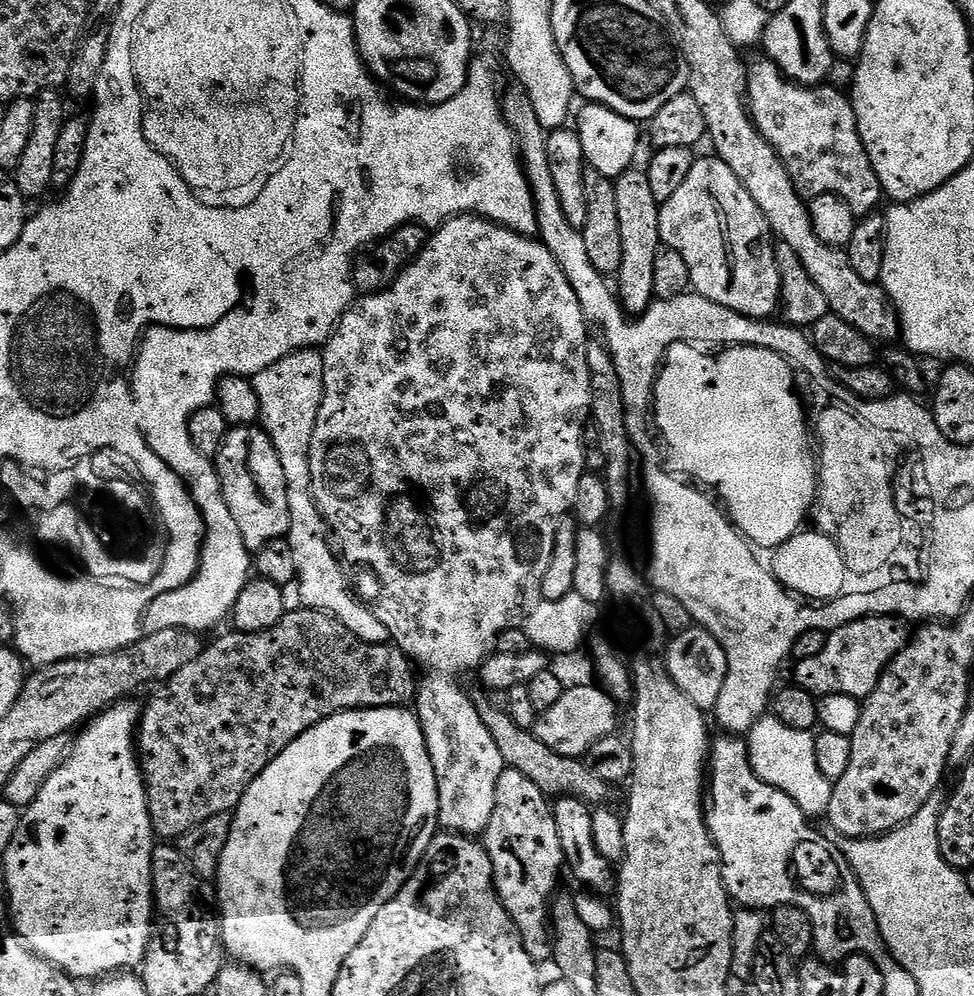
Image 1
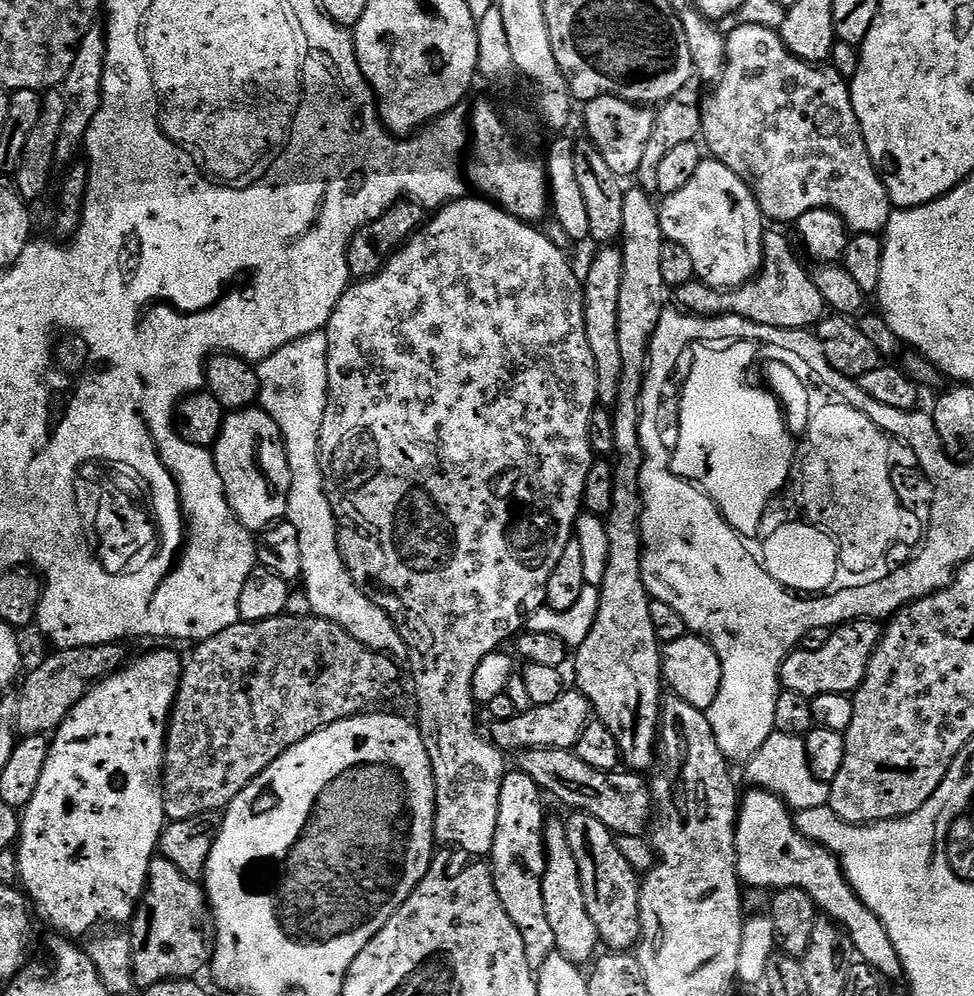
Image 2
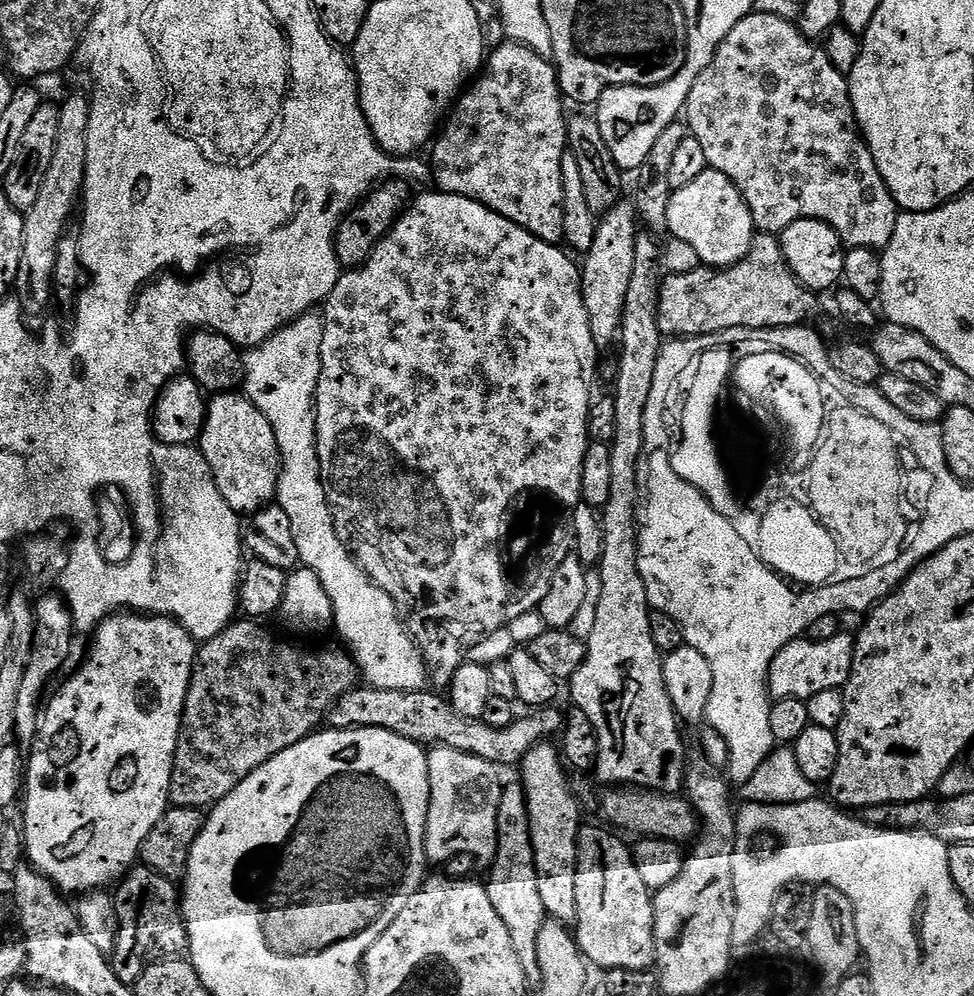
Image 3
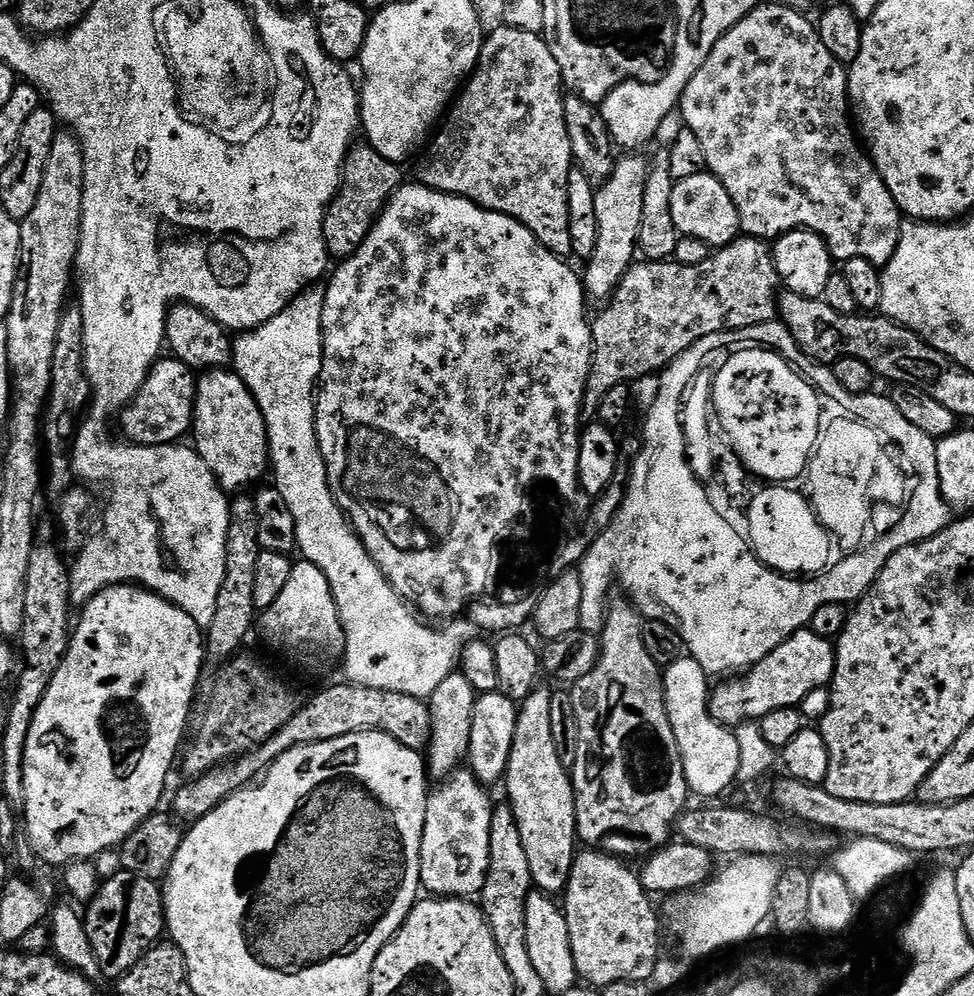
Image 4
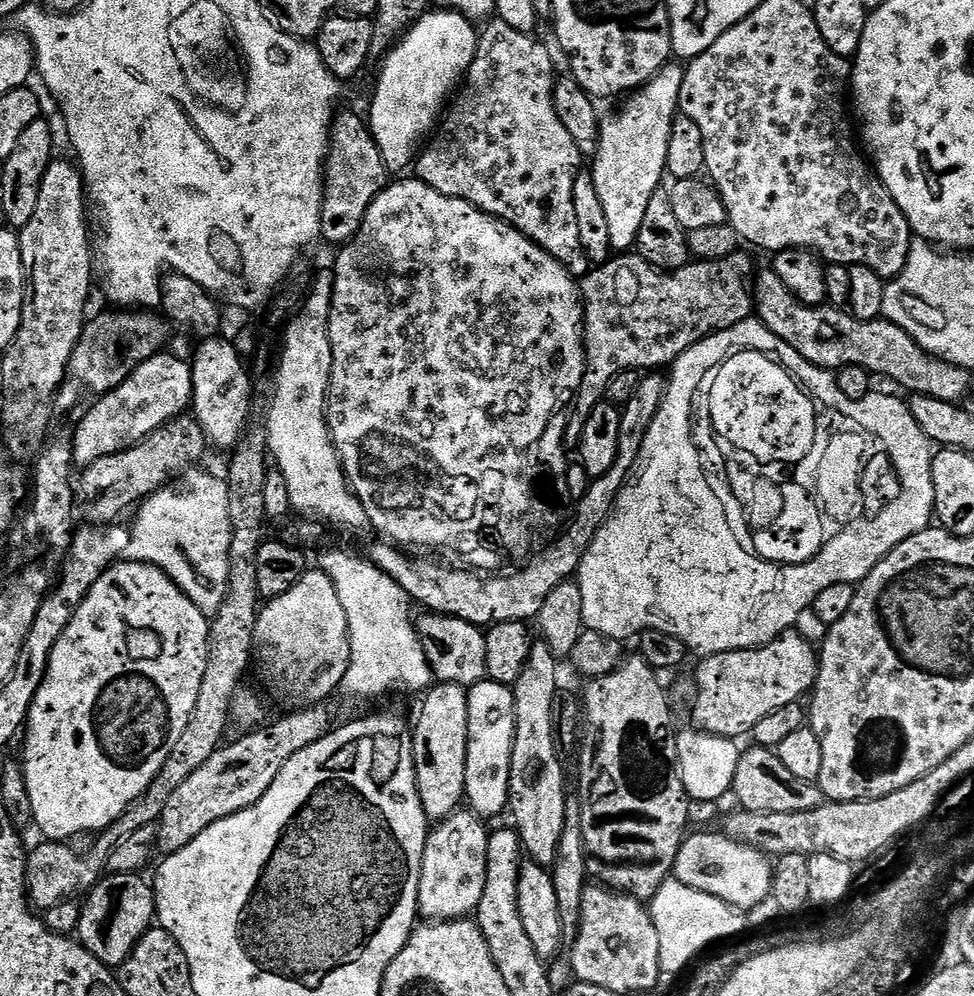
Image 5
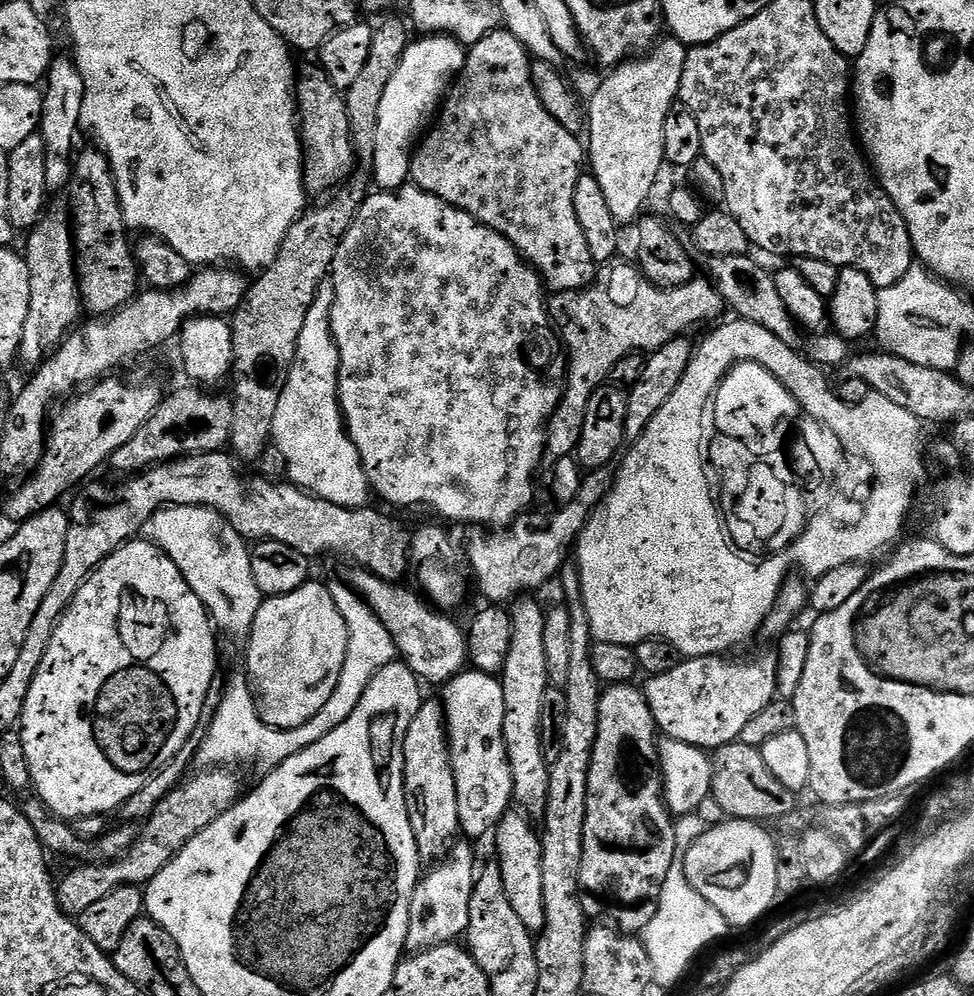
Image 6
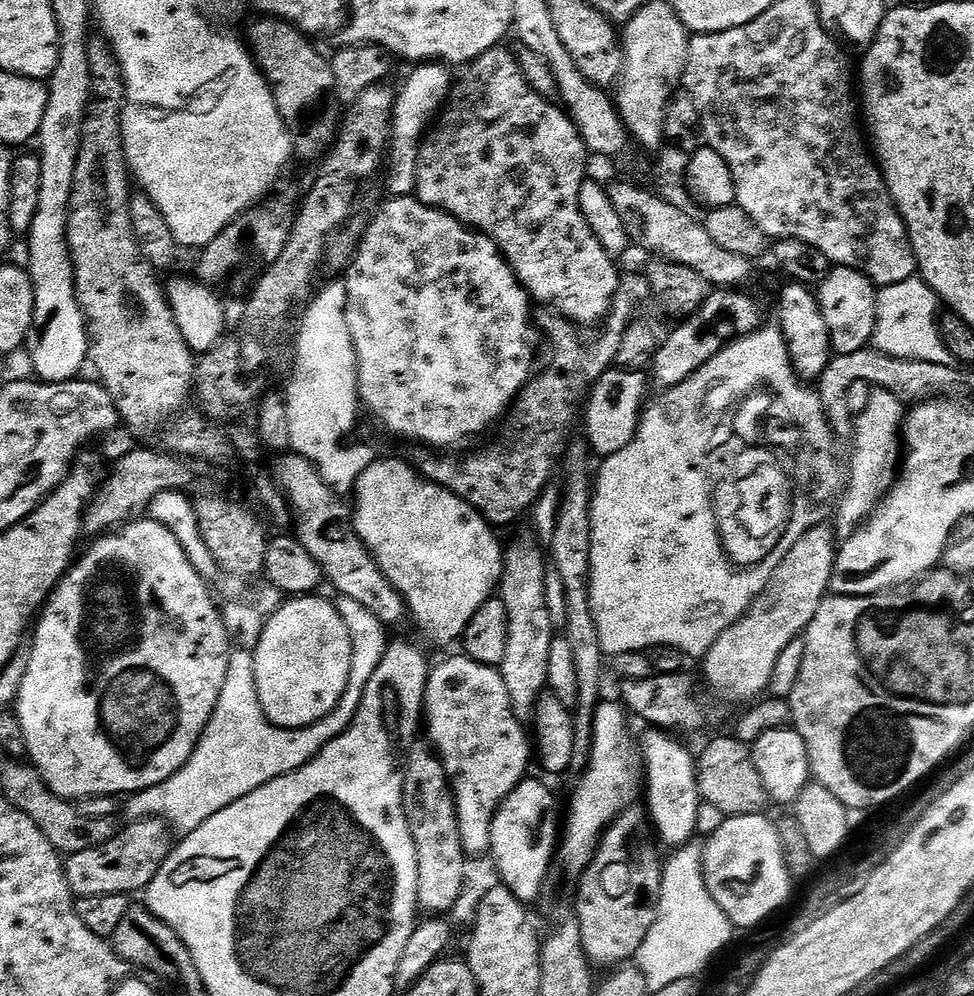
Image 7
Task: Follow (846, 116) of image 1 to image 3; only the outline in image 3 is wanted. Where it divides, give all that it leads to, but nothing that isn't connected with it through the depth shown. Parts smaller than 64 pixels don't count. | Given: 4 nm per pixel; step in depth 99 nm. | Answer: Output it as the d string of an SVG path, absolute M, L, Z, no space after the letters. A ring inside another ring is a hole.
M755 10L749 12L746 18L742 18L742 22L738 22L738 26L734 26L734 30L730 30L730 34L726 34L714 54L714 62L710 62L710 66L702 70L698 82L694 82L688 95L686 111L689 133L698 138L698 143L702 145L709 169L726 174L726 178L732 180L732 185L739 190L746 206L752 211L752 223L760 232L779 234L786 230L786 226L799 220L821 220L837 232L840 241L848 248L882 250L890 242L898 215L896 199L890 194L882 174L878 174L878 166L870 154L868 143L860 135L860 125L856 123L856 112L852 108L847 75L832 65L823 47L815 39L804 35L799 23L778 18L774 14L762 14Z

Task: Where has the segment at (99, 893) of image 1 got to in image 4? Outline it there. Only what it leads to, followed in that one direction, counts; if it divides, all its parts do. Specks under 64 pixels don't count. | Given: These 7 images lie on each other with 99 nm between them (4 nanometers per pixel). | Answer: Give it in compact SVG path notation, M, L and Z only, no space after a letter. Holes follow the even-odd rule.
M131 582L115 584L97 592L87 604L83 605L80 625L75 625L71 640L61 665L58 666L45 697L37 709L30 728L25 748L25 808L23 823L28 830L29 842L37 857L48 864L65 866L76 860L95 861L103 852L119 849L136 827L144 823L153 812L161 807L164 787L168 784L168 775L172 772L172 763L177 763L181 751L180 739L184 736L184 727L188 724L188 715L192 712L192 699L196 696L196 683L200 680L200 671L206 668L205 633L186 610L174 606L166 598L147 588Z

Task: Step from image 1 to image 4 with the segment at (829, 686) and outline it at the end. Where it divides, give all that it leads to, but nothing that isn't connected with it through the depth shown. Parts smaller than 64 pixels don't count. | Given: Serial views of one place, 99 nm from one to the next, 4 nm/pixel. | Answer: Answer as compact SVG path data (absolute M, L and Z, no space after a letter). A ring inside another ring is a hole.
M811 627L801 628L747 672L717 683L710 692L712 717L722 725L739 726L758 722L770 710L797 707L814 690L831 685L835 665L833 641L814 634Z

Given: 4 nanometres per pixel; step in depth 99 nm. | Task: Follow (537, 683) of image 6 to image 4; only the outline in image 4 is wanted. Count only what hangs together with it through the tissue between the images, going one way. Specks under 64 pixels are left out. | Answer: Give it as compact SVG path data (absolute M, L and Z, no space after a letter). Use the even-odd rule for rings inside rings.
M544 687L535 688L516 713L514 746L506 773L506 802L512 807L514 822L518 822L518 834L526 849L526 862L530 862L533 885L556 898L568 891L570 870L578 855L576 799L569 769L558 754L558 746L554 746L554 726L550 726L553 689Z

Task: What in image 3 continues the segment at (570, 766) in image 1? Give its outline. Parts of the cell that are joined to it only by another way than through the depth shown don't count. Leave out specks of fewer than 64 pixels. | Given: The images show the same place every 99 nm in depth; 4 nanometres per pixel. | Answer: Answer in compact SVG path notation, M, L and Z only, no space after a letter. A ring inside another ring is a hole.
M612 786L604 790L600 796L600 812L604 815L605 825L621 833L633 832L633 837L636 838L671 840L674 844L684 846L687 845L687 840L695 841L702 832L702 821L696 815L692 801L680 794L629 790L624 786Z

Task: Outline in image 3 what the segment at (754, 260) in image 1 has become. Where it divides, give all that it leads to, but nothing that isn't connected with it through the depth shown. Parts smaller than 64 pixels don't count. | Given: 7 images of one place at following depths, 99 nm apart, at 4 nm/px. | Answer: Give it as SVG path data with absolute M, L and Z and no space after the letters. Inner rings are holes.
M709 170L698 174L698 178L690 182L690 186L682 186L673 191L670 198L668 232L677 240L690 242L690 246L694 246L694 251L698 254L701 265L709 268L728 268L748 256L754 235L752 211L746 206L739 190L732 185L732 180L726 178L726 174Z

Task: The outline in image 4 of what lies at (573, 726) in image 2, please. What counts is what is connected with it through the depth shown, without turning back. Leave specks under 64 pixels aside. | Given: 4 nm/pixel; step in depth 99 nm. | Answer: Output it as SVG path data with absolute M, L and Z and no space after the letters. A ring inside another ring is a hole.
M343 683L322 689L305 708L304 705L299 707L294 718L262 746L184 782L188 784L182 785L176 792L175 815L181 821L188 820L187 822L202 819L213 812L222 801L228 800L234 793L263 777L279 756L286 754L291 748L299 748L302 744L330 742L334 738L346 738L346 734L359 732L384 732L415 752L423 753L427 749L432 737L432 715L425 701L394 690L374 690L370 686Z

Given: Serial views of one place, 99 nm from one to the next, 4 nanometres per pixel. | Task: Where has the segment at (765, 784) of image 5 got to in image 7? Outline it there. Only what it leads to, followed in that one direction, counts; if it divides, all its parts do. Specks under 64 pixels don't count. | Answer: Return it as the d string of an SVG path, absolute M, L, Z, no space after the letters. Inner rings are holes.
M732 734L710 741L705 746L704 753L699 753L696 761L696 781L701 801L718 807L725 817L754 816L763 809L760 808L763 804L769 803L762 774L758 774L758 766L754 766L751 747Z

